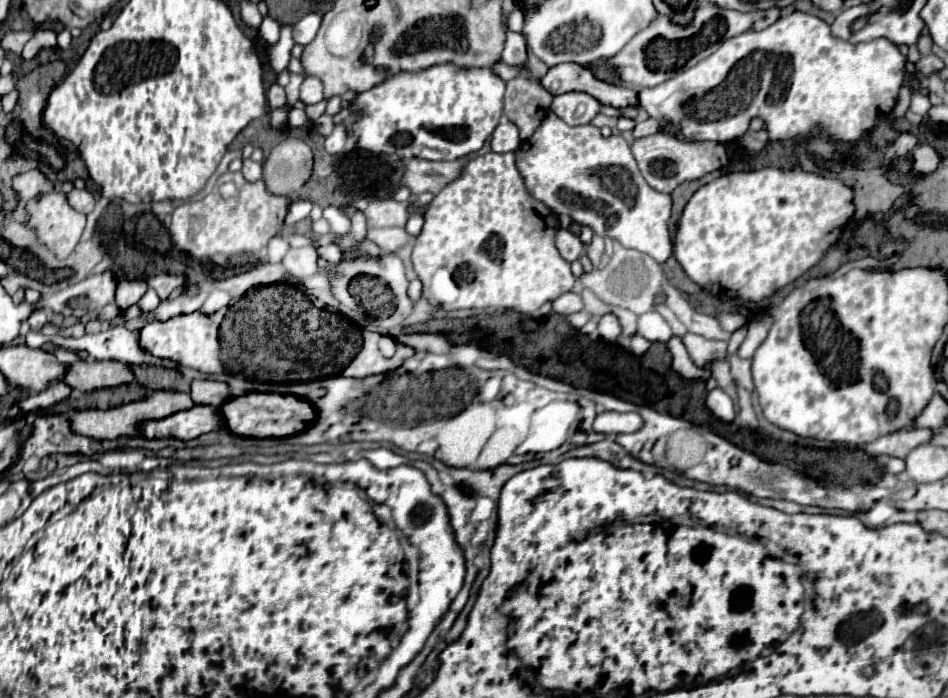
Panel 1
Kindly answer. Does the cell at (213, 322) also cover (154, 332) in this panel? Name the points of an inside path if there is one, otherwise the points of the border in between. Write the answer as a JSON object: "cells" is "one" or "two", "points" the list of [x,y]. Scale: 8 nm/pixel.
{"cells":"one","points":[[183,322]]}

